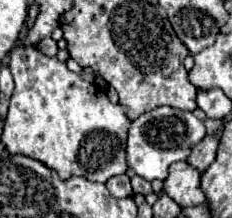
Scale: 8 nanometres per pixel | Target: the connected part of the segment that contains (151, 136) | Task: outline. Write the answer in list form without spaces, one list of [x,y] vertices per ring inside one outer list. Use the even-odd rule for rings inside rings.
[[[159,106],[151,112],[141,114],[137,120],[131,122],[129,138],[127,138],[127,162],[145,180],[165,180],[167,168],[173,162],[187,160],[191,154],[193,144],[205,138],[205,124],[193,116],[193,112],[177,110],[171,106]]]

